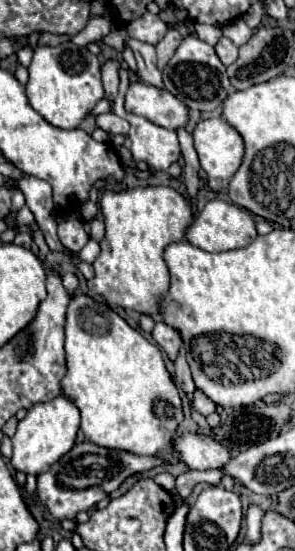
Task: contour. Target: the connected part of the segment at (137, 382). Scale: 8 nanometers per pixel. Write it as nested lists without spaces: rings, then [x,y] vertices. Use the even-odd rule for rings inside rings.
[[[73,296],[67,308],[65,324],[65,352],[67,352],[67,374],[61,382],[63,394],[75,402],[81,410],[81,432],[93,444],[113,450],[125,450],[137,456],[155,456],[163,452],[179,424],[183,422],[181,392],[175,386],[165,366],[161,350],[131,328],[119,314],[107,304],[99,304],[91,296]]]

